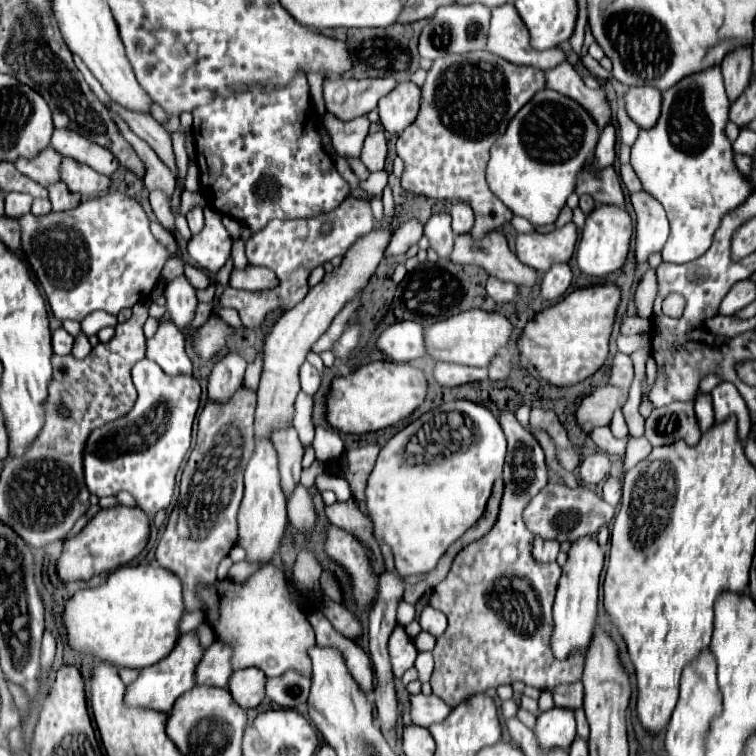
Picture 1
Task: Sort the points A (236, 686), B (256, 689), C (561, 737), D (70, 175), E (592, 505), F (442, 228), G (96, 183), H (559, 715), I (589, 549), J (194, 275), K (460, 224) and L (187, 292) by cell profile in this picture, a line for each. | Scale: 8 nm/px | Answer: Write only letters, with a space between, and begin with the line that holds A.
A B
C H
D G
E
F
I
J
K
L

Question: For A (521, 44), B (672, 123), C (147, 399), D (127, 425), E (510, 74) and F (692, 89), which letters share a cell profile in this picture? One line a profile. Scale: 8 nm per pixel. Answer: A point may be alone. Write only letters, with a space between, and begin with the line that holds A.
A
B F
C D
E

